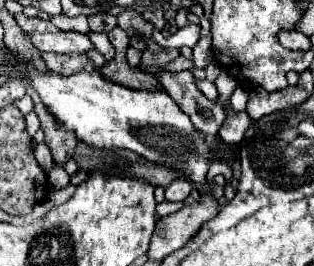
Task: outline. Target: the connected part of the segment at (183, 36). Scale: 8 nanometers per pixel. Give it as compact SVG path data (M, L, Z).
M188 21L182 29L178 29L178 31L176 31L174 35L170 35L168 39L164 39L158 29L154 29L154 39L156 39L156 43L162 45L162 47L182 47L182 45L192 47L192 45L198 43L198 39L200 39L200 25Z

